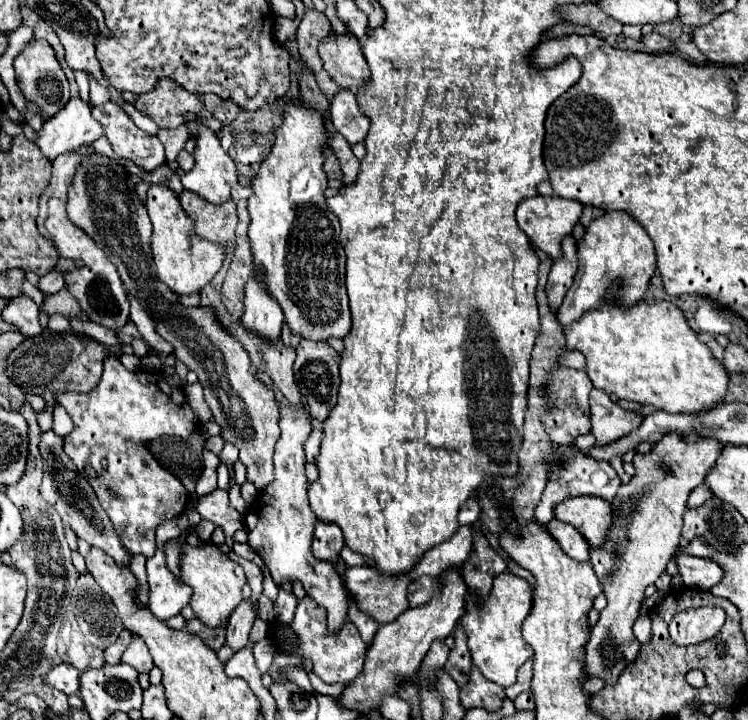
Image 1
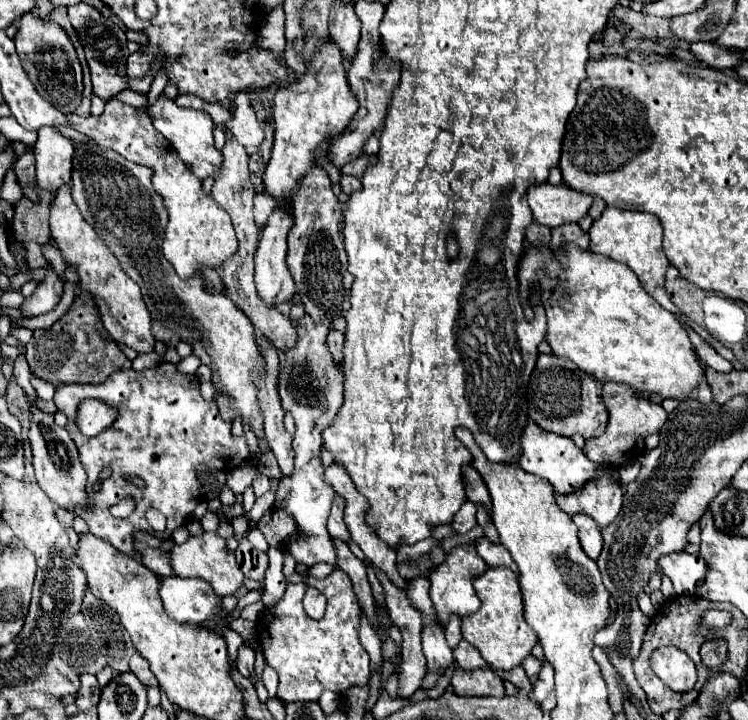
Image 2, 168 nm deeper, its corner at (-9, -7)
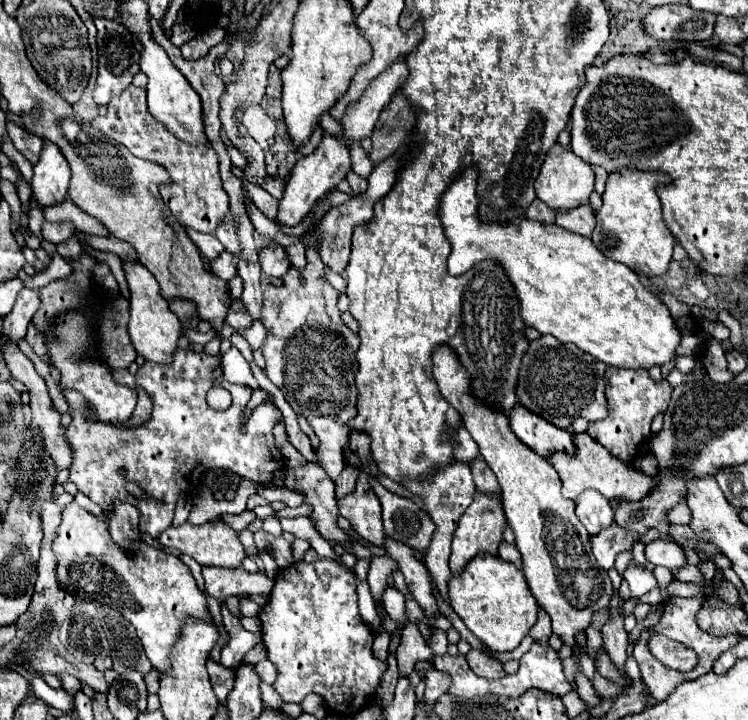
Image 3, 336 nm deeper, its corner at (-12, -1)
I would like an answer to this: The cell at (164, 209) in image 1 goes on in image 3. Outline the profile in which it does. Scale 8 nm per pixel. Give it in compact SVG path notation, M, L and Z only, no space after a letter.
M130 85L120 97L108 103L108 115L98 117L96 121L92 121L92 125L108 137L116 139L118 143L126 145L128 151L132 151L132 155L162 165L170 175L170 183L160 185L160 195L168 203L176 221L200 233L214 233L230 211L228 195L222 187L218 173L216 151L210 143L200 145L200 149L196 149L196 145L184 145L184 141L176 141L176 137L172 137L172 133L168 133L168 129L164 129L160 121L152 121L144 97L146 89Z

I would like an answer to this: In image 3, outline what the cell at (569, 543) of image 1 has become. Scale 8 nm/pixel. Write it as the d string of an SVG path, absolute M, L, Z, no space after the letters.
M588 489L576 499L576 515L592 535L612 523L612 513L610 501L602 493L596 493L596 489Z

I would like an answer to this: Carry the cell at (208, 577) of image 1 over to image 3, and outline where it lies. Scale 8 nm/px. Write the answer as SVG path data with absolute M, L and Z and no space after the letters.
M214 519L208 521L204 525L192 525L192 523L182 523L178 527L168 527L160 533L158 541L164 547L174 547L178 551L182 551L184 555L194 557L202 567L212 565L212 567L238 567L242 563L242 559L246 557L244 547L236 535L236 531L232 527L228 527L222 519Z

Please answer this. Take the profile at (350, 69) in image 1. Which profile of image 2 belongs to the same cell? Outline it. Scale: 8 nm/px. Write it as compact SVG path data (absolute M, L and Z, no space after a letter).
M333 3L329 17L329 35L339 47L343 61L351 63L353 55L357 53L361 35L361 23L357 15L353 15L353 3Z

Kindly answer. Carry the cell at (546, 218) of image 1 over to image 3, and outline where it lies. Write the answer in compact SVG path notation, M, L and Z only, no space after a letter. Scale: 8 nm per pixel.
M556 143L548 151L548 157L546 157L534 185L536 185L536 197L542 199L554 211L572 209L572 207L588 203L588 197L594 191L594 171L588 163L580 161L580 157L576 157L570 147L562 147L560 143Z

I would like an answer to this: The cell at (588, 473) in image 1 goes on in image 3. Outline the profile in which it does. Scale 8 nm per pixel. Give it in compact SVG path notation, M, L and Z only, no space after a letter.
M518 405L516 409L512 409L508 417L516 437L522 443L526 443L530 449L534 449L538 455L550 457L550 453L554 451L566 451L566 453L574 451L572 433L544 421L530 409L524 409L524 405Z

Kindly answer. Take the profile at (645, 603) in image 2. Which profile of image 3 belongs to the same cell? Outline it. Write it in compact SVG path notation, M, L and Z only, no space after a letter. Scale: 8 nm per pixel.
M628 567L622 573L622 577L628 583L632 597L642 597L656 587L656 579L654 579L652 571L644 571L640 567Z

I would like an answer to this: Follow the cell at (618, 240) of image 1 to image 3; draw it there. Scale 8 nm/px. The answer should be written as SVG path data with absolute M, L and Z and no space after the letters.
M624 167L610 173L602 195L602 207L596 213L596 229L592 233L594 245L606 257L624 263L636 273L648 277L664 275L672 259L674 237L662 219L662 205L656 189L668 183L672 183L672 179L662 171L636 171Z

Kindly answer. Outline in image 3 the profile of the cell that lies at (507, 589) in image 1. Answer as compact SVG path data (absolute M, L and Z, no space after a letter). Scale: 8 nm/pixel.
M476 555L462 573L452 575L448 595L452 609L460 615L464 625L492 651L516 649L536 623L538 605L524 581L524 573L498 555Z

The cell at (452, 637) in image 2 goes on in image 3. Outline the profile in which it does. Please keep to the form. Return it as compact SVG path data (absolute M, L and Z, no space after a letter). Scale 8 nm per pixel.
M452 461L452 465L448 465L448 469L440 469L440 473L436 473L436 477L432 477L432 485L424 485L424 481L416 481L416 485L406 485L406 489L420 497L430 519L436 525L436 531L434 531L432 543L426 551L424 563L428 565L428 571L434 575L442 597L448 601L448 579L452 575L452 571L448 567L448 557L450 557L450 545L452 545L454 529L458 525L458 519L462 517L466 507L472 503L474 493L476 493L476 485L472 481L470 465L462 463L462 461Z

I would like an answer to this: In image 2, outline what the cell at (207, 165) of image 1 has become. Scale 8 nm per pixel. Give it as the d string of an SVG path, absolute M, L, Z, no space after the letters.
M159 97L155 101L155 105L149 109L151 119L153 119L153 127L171 141L171 145L175 145L175 151L179 153L179 157L191 165L193 175L199 177L201 181L205 181L207 177L217 177L221 173L221 151L215 149L213 145L213 129L215 123L211 119L211 115L205 115L205 111L195 111L195 109L183 109L177 107L175 101Z

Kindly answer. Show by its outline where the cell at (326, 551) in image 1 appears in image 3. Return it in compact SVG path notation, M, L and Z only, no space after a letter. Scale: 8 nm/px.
M346 465L344 471L340 473L340 477L334 481L336 483L336 495L338 499L352 493L354 485L356 485L356 479L358 479L358 469L354 465Z

